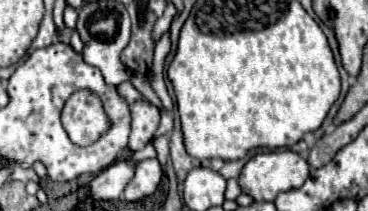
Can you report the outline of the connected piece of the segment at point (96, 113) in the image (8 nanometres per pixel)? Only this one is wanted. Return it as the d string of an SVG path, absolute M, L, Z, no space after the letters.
M88 92L72 94L62 114L64 128L76 146L94 144L110 128L110 120L100 106L100 100Z

